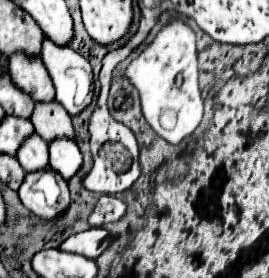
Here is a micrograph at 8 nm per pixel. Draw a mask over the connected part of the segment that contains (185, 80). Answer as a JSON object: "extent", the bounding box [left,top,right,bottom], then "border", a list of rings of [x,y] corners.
{"extent":[124,19,202,143],"border":[[[172,19],[124,69],[124,77],[136,87],[142,113],[150,127],[168,143],[180,143],[202,119],[202,97],[198,89],[196,33],[182,19]]]}

